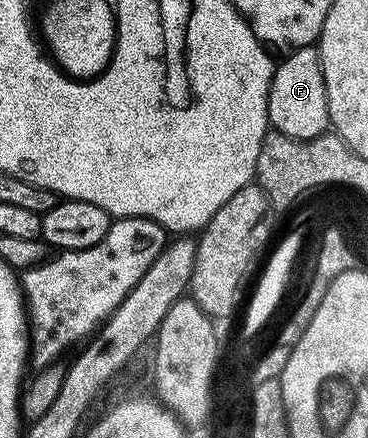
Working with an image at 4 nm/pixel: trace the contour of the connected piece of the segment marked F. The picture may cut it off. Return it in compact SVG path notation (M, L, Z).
M316 47L298 48L285 61L280 61L273 74L273 87L269 89L269 123L276 131L288 133L294 138L316 138L326 131L329 124L327 86L323 78L321 54Z

